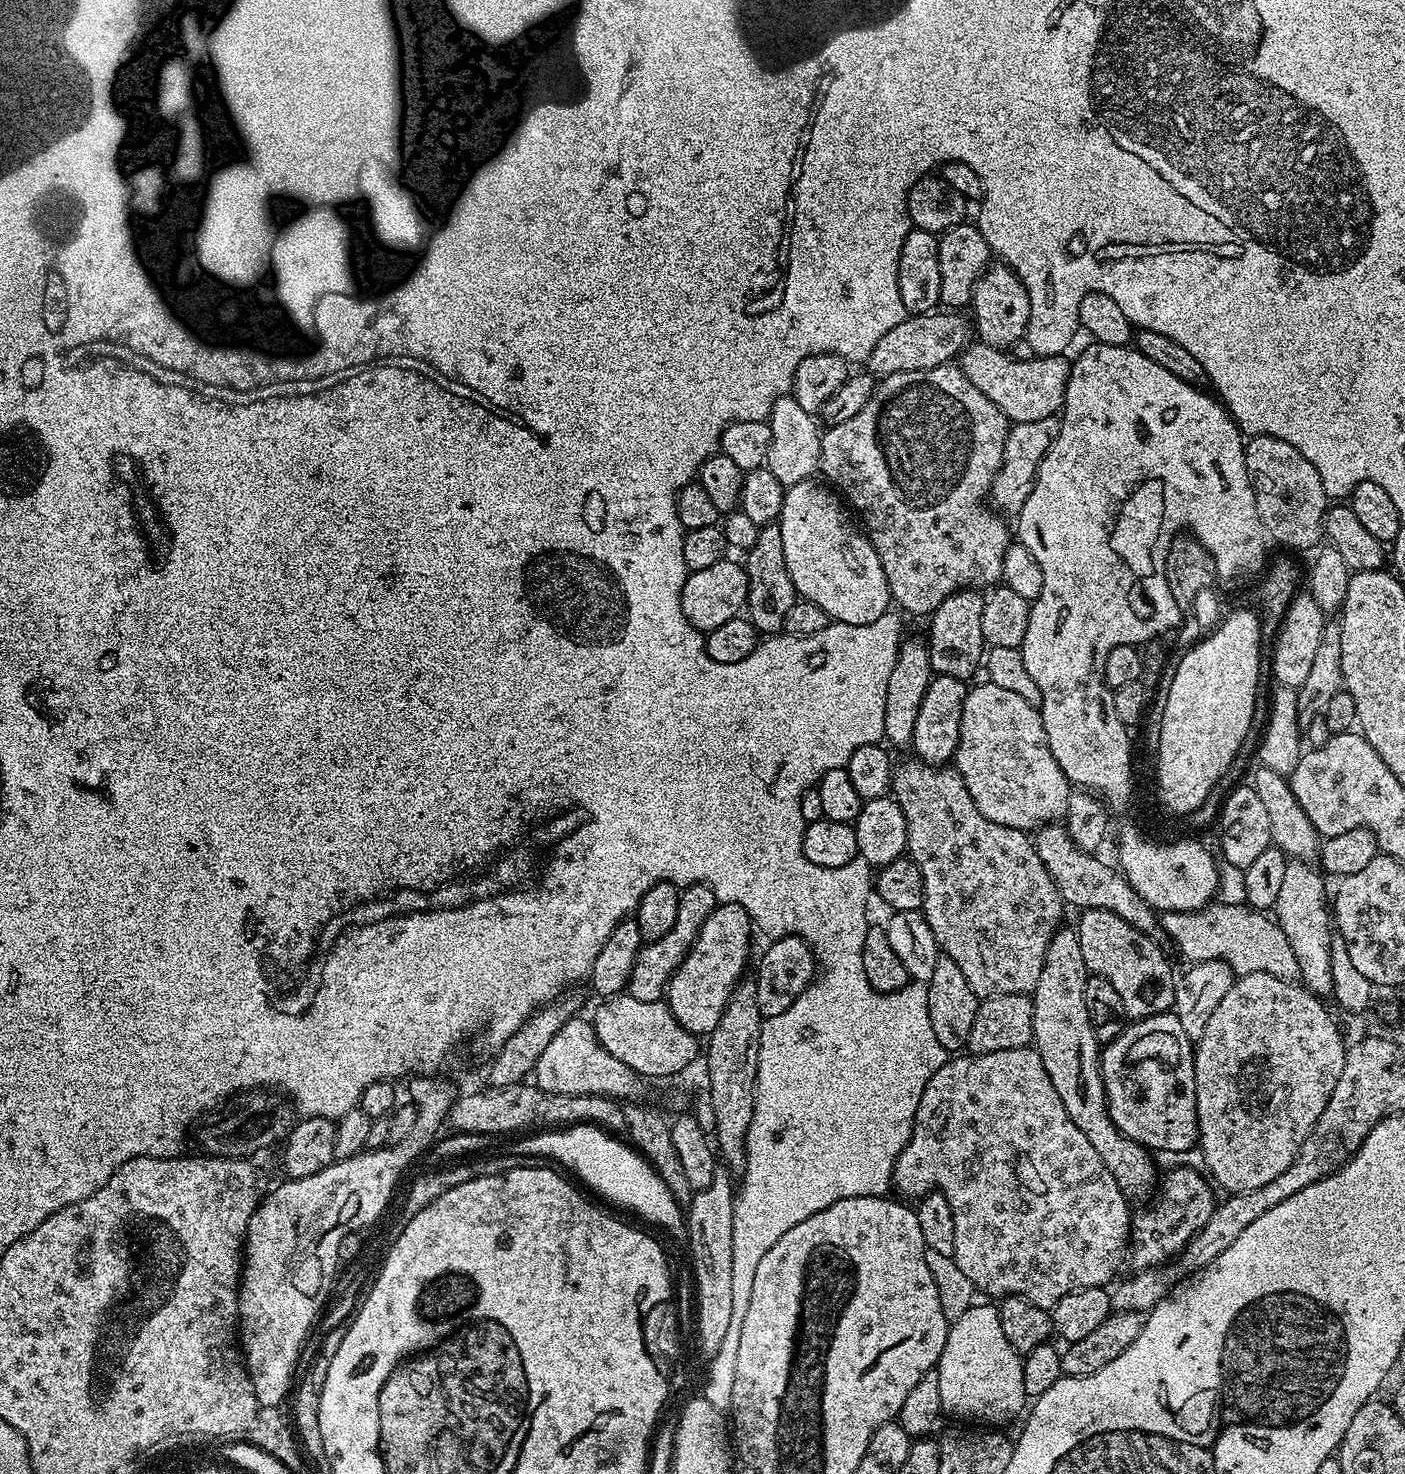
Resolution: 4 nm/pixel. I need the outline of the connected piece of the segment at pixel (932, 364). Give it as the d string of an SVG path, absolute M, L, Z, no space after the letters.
M937 310L926 315L909 315L894 330L878 338L878 346L870 350L866 368L876 378L894 374L912 373L914 370L934 369L951 363L966 348L972 338L972 326L952 310Z

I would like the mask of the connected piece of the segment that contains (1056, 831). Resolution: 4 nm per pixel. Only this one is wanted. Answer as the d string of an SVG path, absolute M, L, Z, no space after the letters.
M1053 822L1035 829L1034 843L1038 850L1038 858L1042 858L1042 866L1046 866L1046 874L1050 874L1054 886L1058 886L1065 905L1076 906L1078 910L1086 908L1110 910L1135 929L1149 934L1155 933L1154 930L1157 931L1158 916L1155 909L1141 899L1113 865L1112 869L1106 861L1099 860L1099 855L1080 849L1071 840L1063 823Z

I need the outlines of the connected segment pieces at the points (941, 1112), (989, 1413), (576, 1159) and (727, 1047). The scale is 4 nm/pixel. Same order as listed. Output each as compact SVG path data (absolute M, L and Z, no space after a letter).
M1032 1046L994 1050L994 1054L981 1056L956 1054L944 1063L942 1070L938 1070L934 1078L926 1082L926 1090L922 1090L922 1098L914 1114L912 1133L902 1154L898 1154L892 1171L892 1188L900 1191L901 1197L923 1198L935 1191L944 1195L954 1214L954 1257L958 1267L966 1274L977 1293L985 1292L988 1296L996 1296L995 1298L1021 1296L1034 1302L1034 1306L1050 1310L1059 1300L1066 1298L1066 1294L1111 1285L1117 1279L1116 1271L1119 1270L1120 1263L1126 1260L1126 1253L1130 1248L1134 1215L1133 1209L1128 1209L1130 1201L1118 1186L1114 1174L1110 1174L1102 1158L1098 1158L1098 1150L1090 1146L1086 1134L1082 1134L1082 1130L1078 1130L1078 1126L1070 1122L1070 1114L1066 1114L1066 1106L1062 1106L1062 1098L1058 1098L1058 1090L1054 1090L1054 1082L1050 1082L1050 1074L1046 1074L1046 1066L1042 1066L1042 1058Z
M973 1303L957 1320L951 1321L946 1338L946 1346L942 1346L940 1361L934 1369L938 1378L938 1390L942 1393L942 1406L947 1415L957 1416L960 1422L975 1422L980 1426L1004 1426L1020 1411L1025 1411L1024 1403L1029 1399L1022 1382L1024 1361L1021 1353L1006 1342L1006 1333L1002 1330L999 1311L988 1304Z
M580 1124L566 1129L544 1131L548 1132L515 1139L518 1141L510 1144L508 1150L521 1158L544 1156L555 1159L608 1201L666 1230L676 1240L687 1239L687 1217L683 1205L677 1202L666 1182L652 1168L652 1164L631 1145L616 1140L617 1137L596 1125Z
M741 979L726 1002L726 1010L722 1010L722 1018L718 1018L718 1026L714 1026L714 1030L707 1037L708 1044L706 1040L706 1056L708 1052L706 1093L709 1096L709 1102L714 1106L716 1119L714 1144L718 1149L719 1159L723 1163L725 1160L729 1164L727 1167L736 1174L744 1171L746 1162L744 1147L750 1122L754 1118L761 1019L755 979Z

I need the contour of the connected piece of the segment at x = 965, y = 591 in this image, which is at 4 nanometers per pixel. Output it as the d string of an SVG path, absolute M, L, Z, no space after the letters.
M962 588L952 592L930 613L926 643L930 654L930 666L937 676L949 676L959 680L971 681L976 671L981 671L986 656L986 645L982 634L982 610L984 609L983 591L974 588Z

